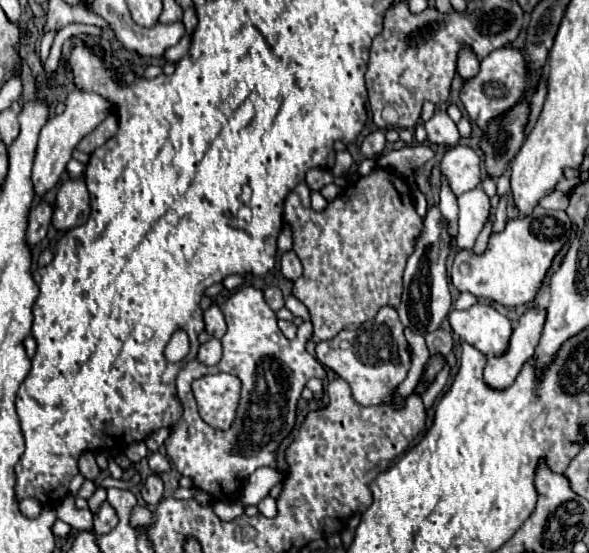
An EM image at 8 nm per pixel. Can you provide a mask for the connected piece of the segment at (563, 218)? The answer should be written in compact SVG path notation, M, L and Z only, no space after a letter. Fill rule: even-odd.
M536 206L530 216L520 216L506 224L506 230L490 236L484 254L474 254L472 250L460 250L454 258L452 284L460 292L470 292L476 298L488 298L504 306L522 306L534 302L552 260L562 250L570 238L570 218L566 212L546 210ZM554 218L556 228L546 228L544 220Z

